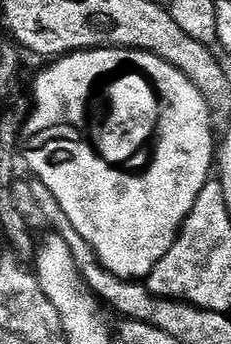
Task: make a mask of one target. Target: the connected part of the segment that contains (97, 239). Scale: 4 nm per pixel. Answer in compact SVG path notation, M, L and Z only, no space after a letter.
M99 47L92 51L74 51L71 55L54 58L50 67L45 67L37 75L33 83L31 110L25 120L23 130L23 155L25 163L34 171L36 182L47 185L51 193L55 193L55 201L59 201L68 220L75 225L80 236L91 245L96 260L119 278L144 280L155 269L155 265L165 256L167 249L177 239L185 218L191 213L195 201L205 184L210 182L211 172L215 167L215 120L209 113L209 106L199 93L199 89L175 65L163 61L146 51L131 51L120 47Z

